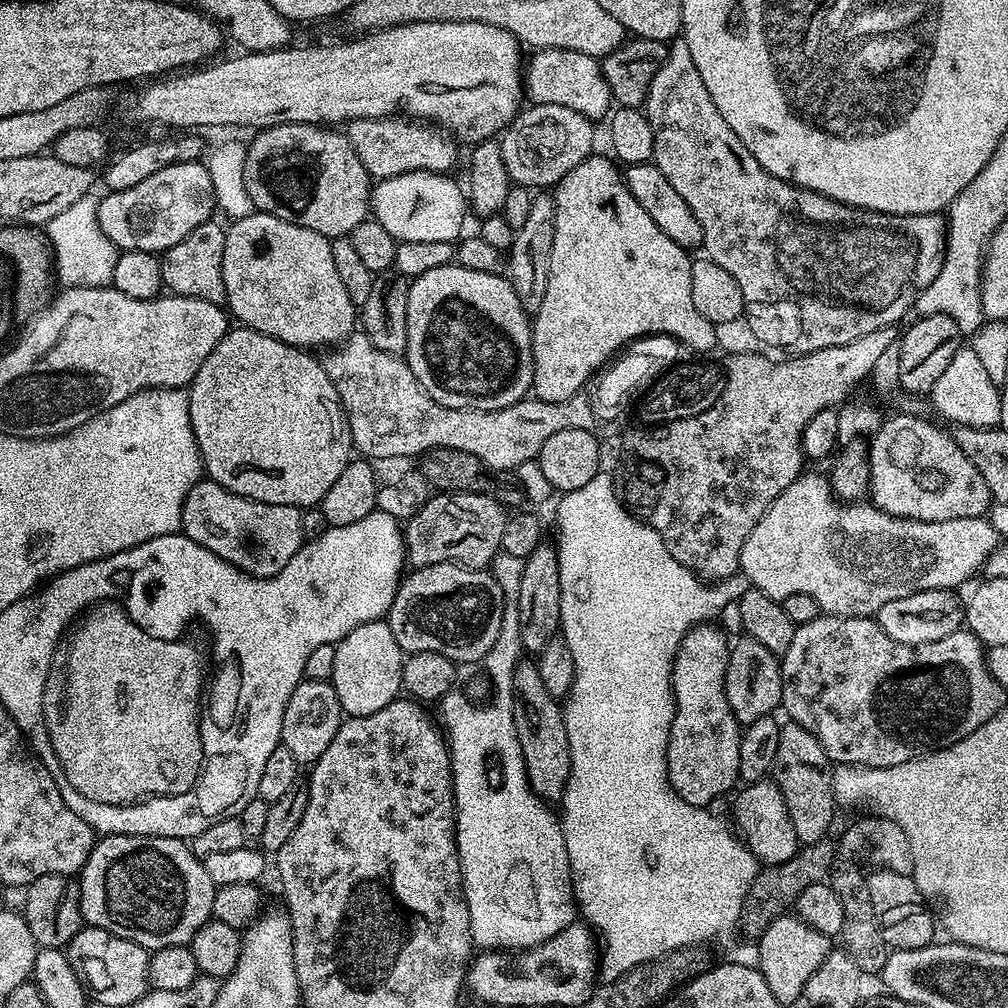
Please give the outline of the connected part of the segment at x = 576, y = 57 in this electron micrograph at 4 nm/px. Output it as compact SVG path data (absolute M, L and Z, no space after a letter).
M541 48L533 51L531 55L532 61L529 64L527 61L522 72L522 79L527 99L532 104L567 106L570 110L578 110L578 114L582 114L587 120L593 122L599 122L600 119L603 121L609 115L614 104L612 91L604 77L601 61L597 57L590 54L578 54L578 50L562 50L561 48Z

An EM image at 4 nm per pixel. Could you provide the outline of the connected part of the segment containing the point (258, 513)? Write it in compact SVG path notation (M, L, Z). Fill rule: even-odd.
M202 478L192 487L190 494L186 494L180 526L183 535L198 542L198 546L206 546L206 550L218 554L218 558L230 562L246 574L262 577L277 576L282 566L286 566L286 562L290 562L290 558L298 554L301 544L305 543L300 514L301 509L294 506L278 506L251 500L226 490L221 484L215 484L213 480Z

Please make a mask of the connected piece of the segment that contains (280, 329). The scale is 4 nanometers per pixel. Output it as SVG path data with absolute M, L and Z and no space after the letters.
M249 211L249 216L244 216L241 220L236 220L231 225L227 225L224 234L224 253L222 254L222 282L226 286L226 308L233 317L236 316L241 325L246 328L253 328L256 332L266 334L270 338L278 338L295 348L305 350L316 350L319 344L336 346L348 339L352 335L358 324L358 308L350 302L350 294L346 294L346 286L342 286L342 281L338 279L338 270L334 266L334 254L332 253L332 240L327 236L318 234L314 230L306 230L297 224L286 222L277 216L271 216L265 212Z

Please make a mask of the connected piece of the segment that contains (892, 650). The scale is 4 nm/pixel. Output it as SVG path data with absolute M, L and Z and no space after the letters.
M822 614L814 622L797 624L790 650L782 654L780 673L784 679L780 703L788 711L787 719L810 730L836 766L902 766L902 762L954 746L1006 708L1006 691L987 666L986 645L967 630L929 644L903 644L894 642L873 617Z

